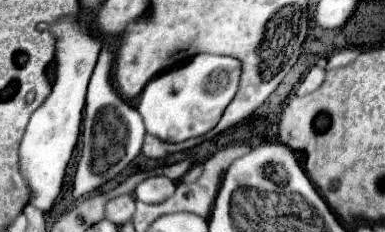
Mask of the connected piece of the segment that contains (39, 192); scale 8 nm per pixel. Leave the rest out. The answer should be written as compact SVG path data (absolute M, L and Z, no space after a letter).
M60 19L56 25L50 27L50 31L58 39L56 81L54 81L50 97L30 117L30 123L26 127L26 133L20 141L20 151L18 151L20 175L30 187L30 205L34 205L40 211L50 211L58 193L62 191L66 165L72 157L72 151L80 135L88 79L94 71L98 53L102 49L102 41L94 37L94 33L86 25L80 25L78 19Z

